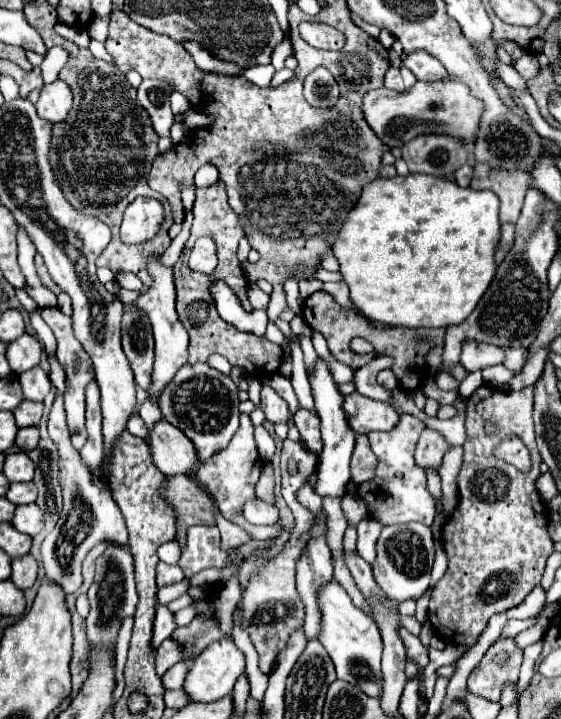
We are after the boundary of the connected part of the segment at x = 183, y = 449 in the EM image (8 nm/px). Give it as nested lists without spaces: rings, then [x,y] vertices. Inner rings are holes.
[[[161,420],[149,432],[149,446],[153,450],[155,466],[165,474],[187,476],[195,470],[199,458],[195,458],[195,444],[175,426]]]

